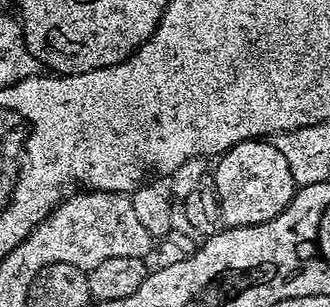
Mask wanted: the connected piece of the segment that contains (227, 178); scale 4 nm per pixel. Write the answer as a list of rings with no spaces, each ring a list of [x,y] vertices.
[[[251,138],[234,144],[215,159],[210,181],[216,188],[225,227],[266,224],[266,220],[274,220],[282,213],[296,195],[298,187],[289,155],[272,142],[275,141]]]

